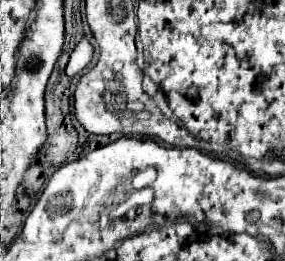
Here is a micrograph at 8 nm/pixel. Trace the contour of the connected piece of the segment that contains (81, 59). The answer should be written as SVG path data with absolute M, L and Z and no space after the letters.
M81 39L77 43L77 47L73 49L71 59L67 63L67 69L65 69L67 77L75 77L77 73L81 73L91 63L91 59L93 59L93 47L91 47L91 43L87 39Z

